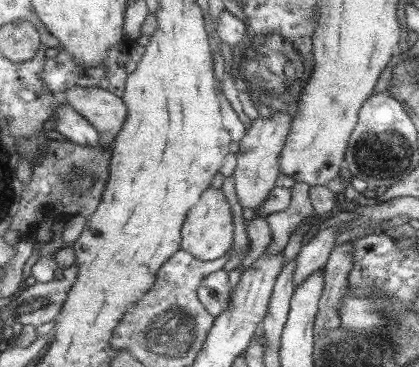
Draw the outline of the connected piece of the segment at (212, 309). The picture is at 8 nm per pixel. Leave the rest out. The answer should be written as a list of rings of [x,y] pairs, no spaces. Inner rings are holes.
[[[226,268],[204,276],[196,288],[197,299],[210,316],[218,316],[228,308],[231,287],[228,285]]]

